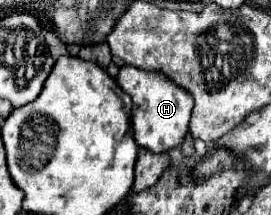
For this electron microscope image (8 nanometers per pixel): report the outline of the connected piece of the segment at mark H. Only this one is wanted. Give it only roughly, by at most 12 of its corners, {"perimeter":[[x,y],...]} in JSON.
{"perimeter":[[124,64],[138,146],[172,150],[194,98],[160,70]]}

